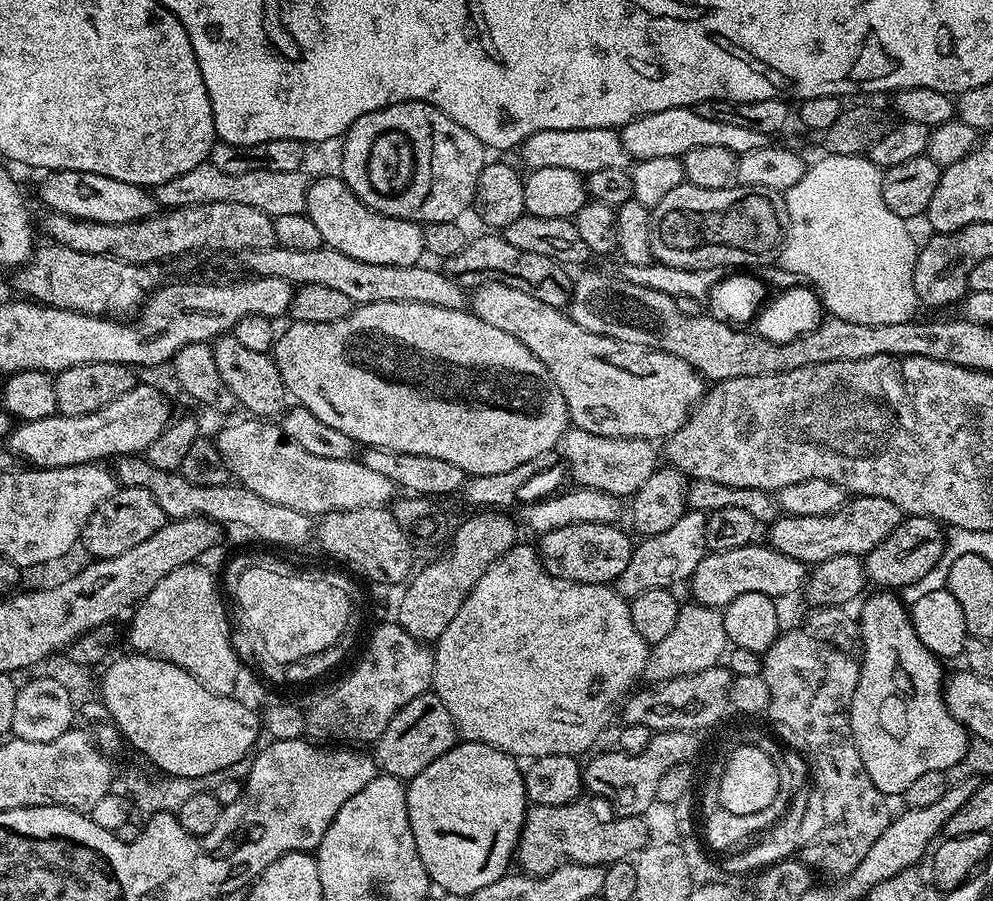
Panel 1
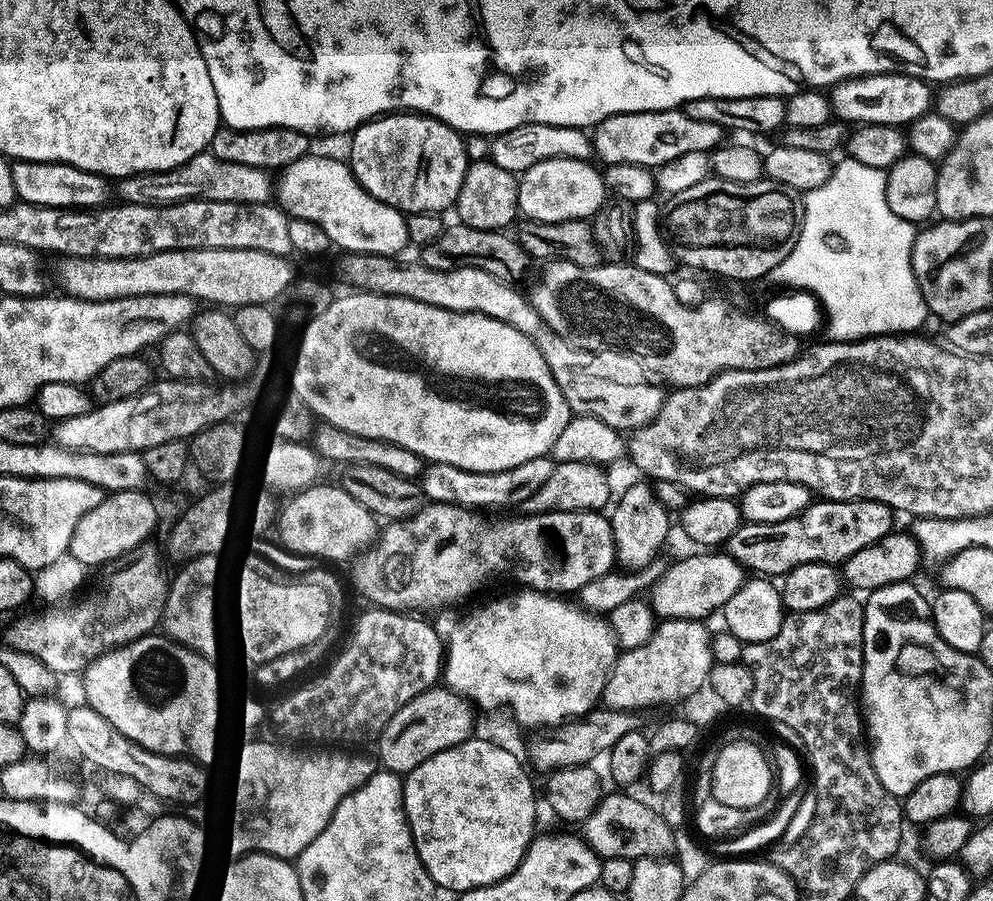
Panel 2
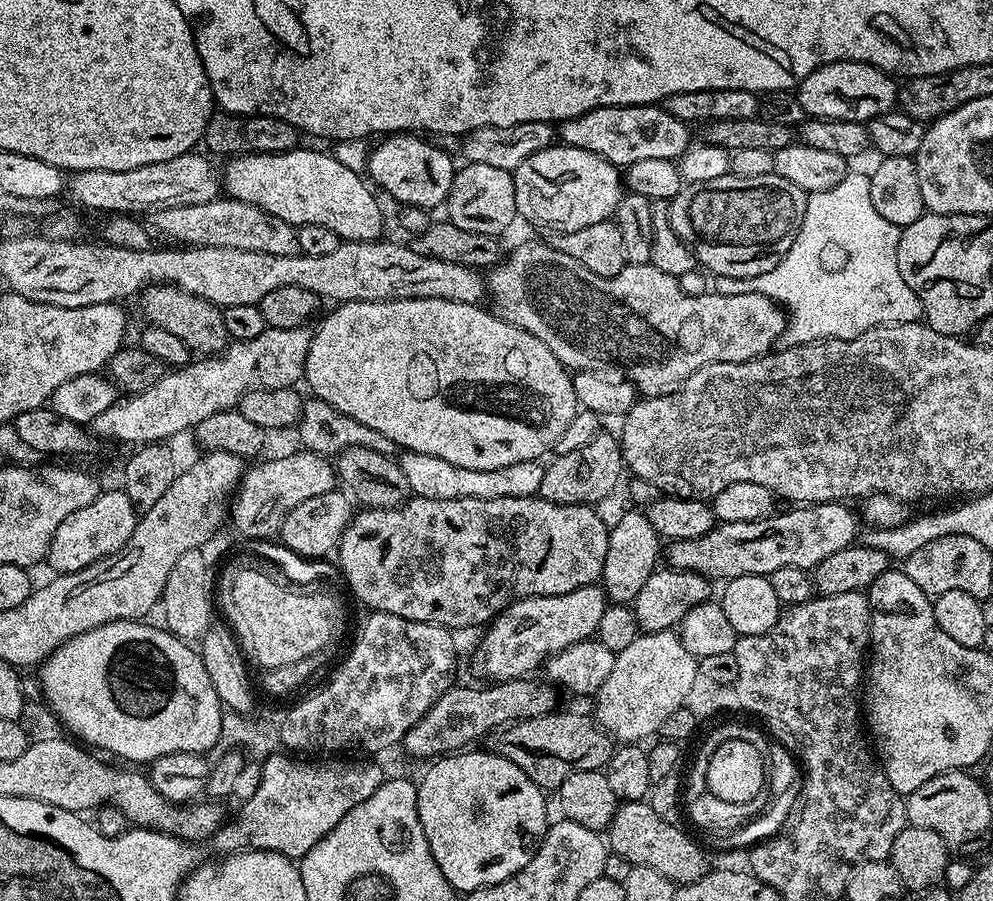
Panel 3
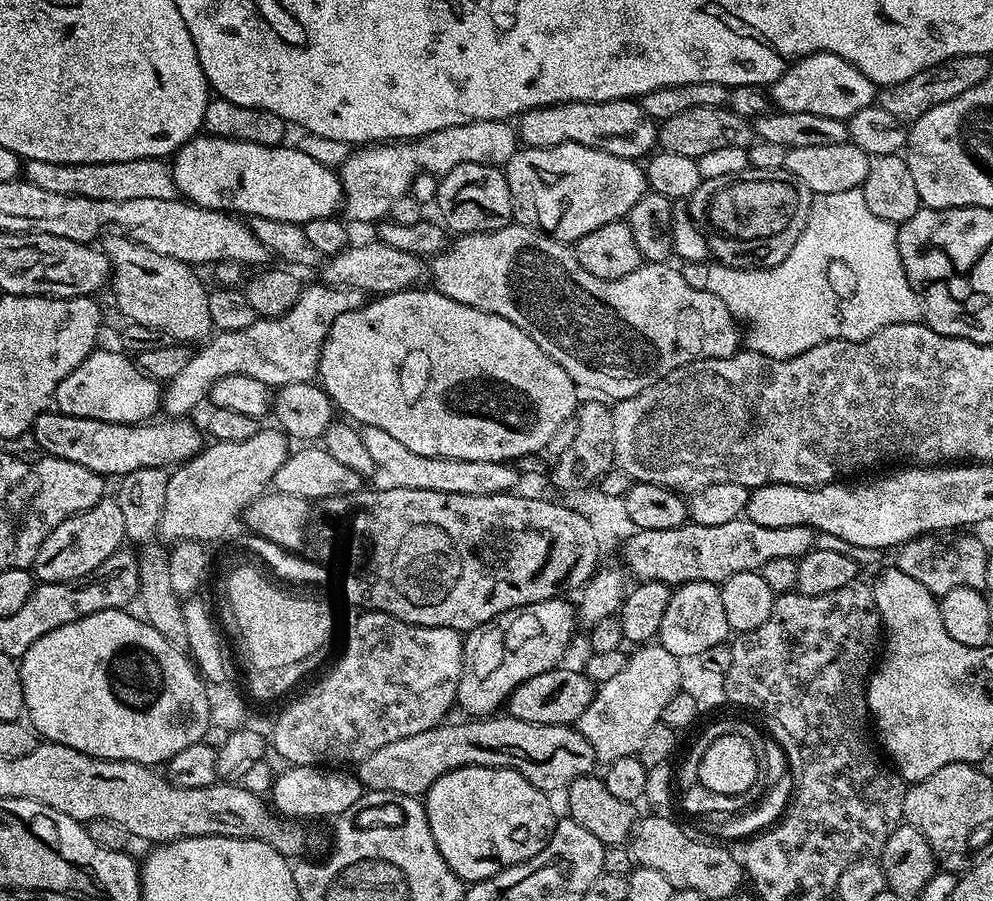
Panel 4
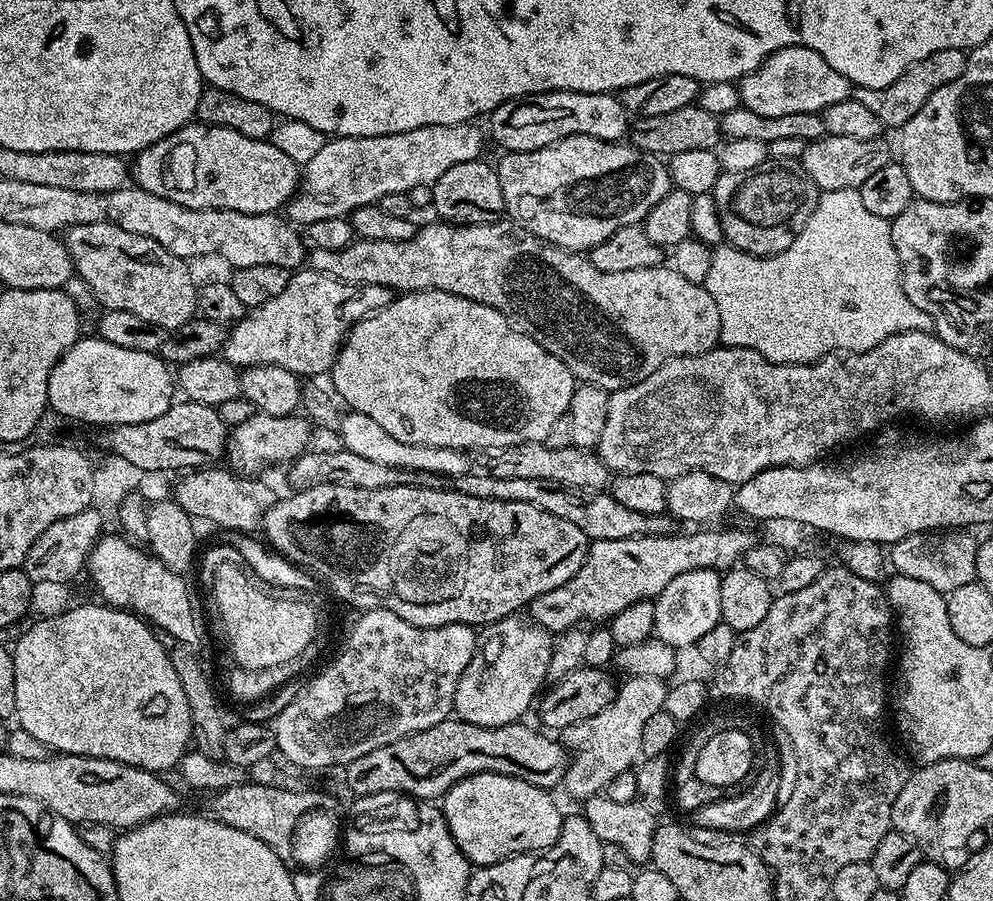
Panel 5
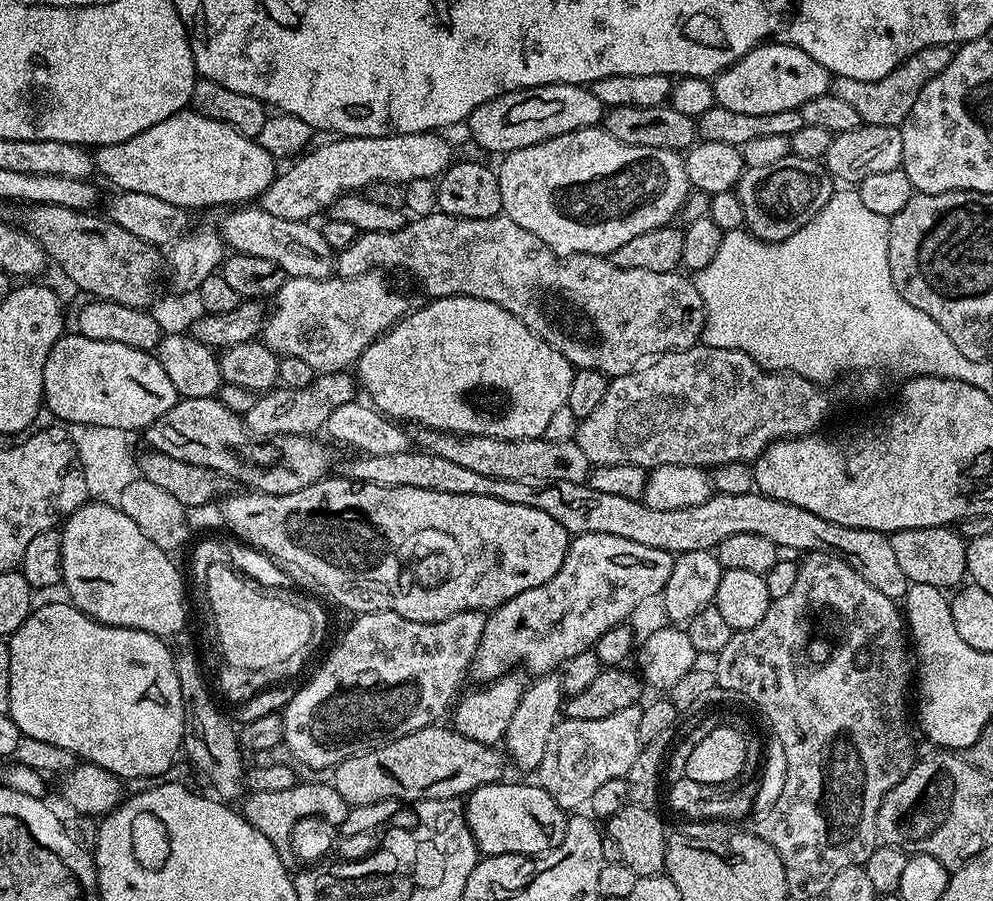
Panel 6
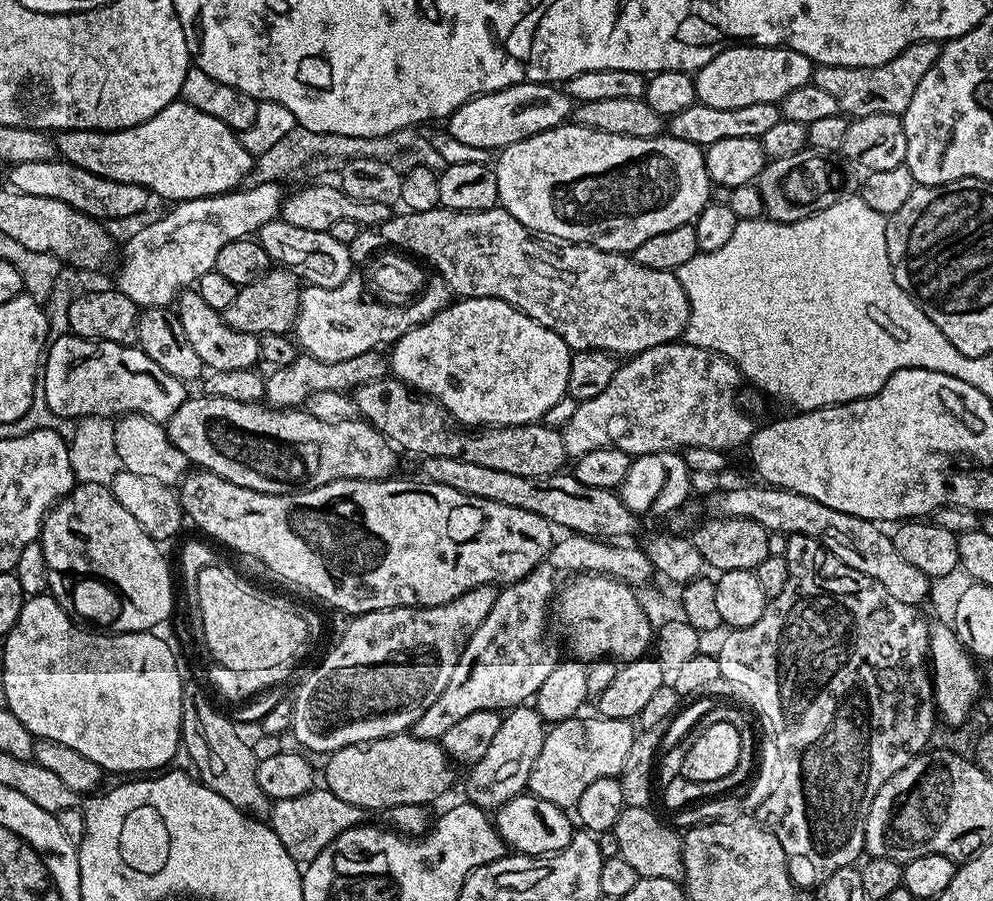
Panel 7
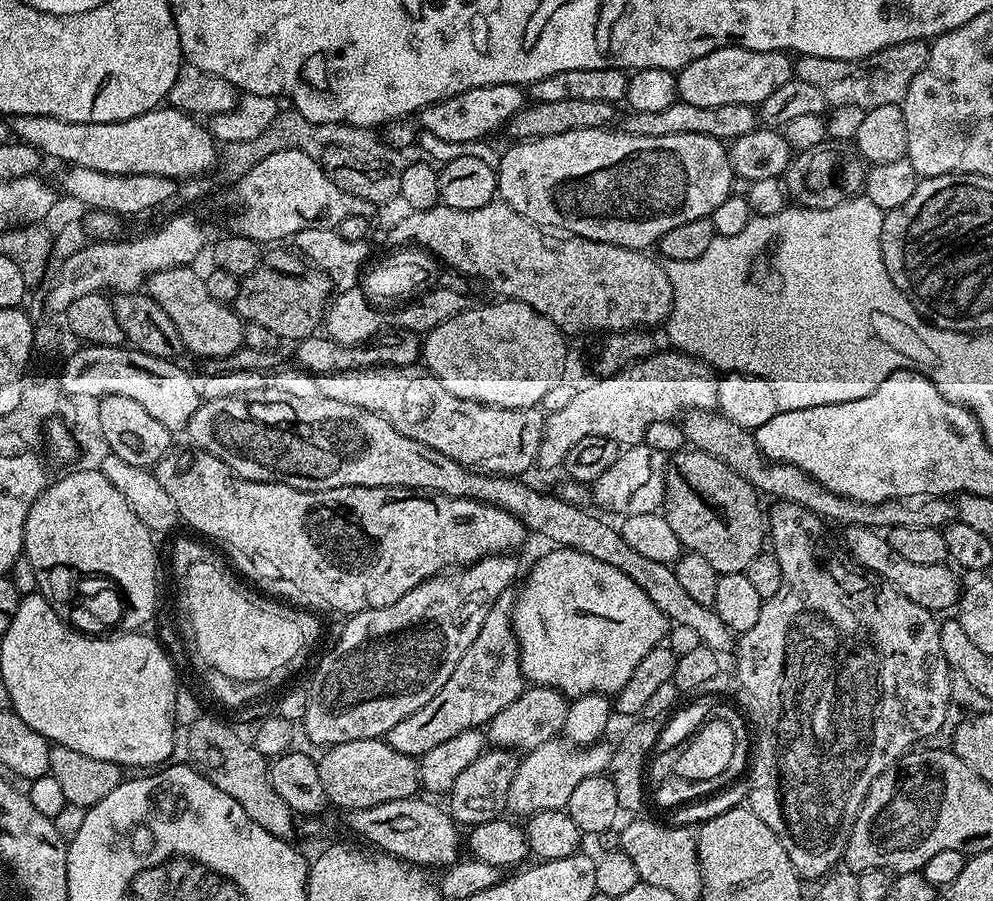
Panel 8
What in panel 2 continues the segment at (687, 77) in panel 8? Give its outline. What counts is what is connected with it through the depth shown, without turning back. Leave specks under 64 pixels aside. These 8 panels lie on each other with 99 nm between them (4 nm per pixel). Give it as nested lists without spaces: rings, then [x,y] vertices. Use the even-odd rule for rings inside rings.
[[[904,73],[856,76],[832,85],[830,103],[835,117],[846,124],[876,124],[903,127],[929,113],[932,90],[927,81]]]

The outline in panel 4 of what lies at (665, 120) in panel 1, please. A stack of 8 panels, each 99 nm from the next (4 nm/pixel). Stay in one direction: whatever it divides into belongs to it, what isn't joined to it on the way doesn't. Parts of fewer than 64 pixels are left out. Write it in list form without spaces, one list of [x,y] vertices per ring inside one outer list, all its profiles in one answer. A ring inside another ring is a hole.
[[[635,99],[606,102],[575,100],[565,104],[543,104],[540,108],[521,112],[514,127],[519,143],[530,148],[581,144],[634,161],[647,157],[658,144],[657,121],[650,119]]]

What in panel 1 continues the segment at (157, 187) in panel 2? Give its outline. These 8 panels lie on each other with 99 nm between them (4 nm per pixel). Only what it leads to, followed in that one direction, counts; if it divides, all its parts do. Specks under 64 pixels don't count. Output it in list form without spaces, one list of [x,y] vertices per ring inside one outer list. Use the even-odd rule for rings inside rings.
[[[205,162],[203,164],[199,164],[198,166],[194,166],[194,170],[190,170],[186,174],[182,174],[181,176],[175,176],[174,178],[170,178],[167,182],[162,185],[159,185],[158,188],[158,200],[161,205],[164,206],[183,206],[186,204],[205,204],[206,202],[242,202],[242,206],[254,206],[254,210],[262,210],[266,213],[266,215],[270,217],[281,216],[282,214],[298,214],[299,212],[304,212],[306,208],[306,189],[310,183],[309,177],[305,175],[303,171],[298,172],[279,172],[278,170],[274,170],[273,168],[269,168],[267,166],[259,166],[260,168],[248,168],[245,172],[228,172],[232,170],[225,170],[219,164],[213,164],[211,162]]]

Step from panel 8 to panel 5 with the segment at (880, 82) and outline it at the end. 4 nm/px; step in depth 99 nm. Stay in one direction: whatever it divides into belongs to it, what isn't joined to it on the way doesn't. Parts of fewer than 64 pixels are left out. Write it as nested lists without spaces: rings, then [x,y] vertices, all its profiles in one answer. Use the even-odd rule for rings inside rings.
[[[963,48],[938,50],[938,54],[922,58],[922,62],[914,62],[914,66],[910,66],[890,86],[856,88],[854,99],[862,102],[862,106],[867,106],[878,117],[878,122],[884,124],[885,129],[899,130],[903,124],[910,122],[910,118],[914,118],[914,114],[918,114],[918,110],[922,110],[922,106],[926,106],[926,98],[930,98],[934,90],[946,86],[946,82],[954,82],[954,78],[962,74],[967,61],[968,57]]]

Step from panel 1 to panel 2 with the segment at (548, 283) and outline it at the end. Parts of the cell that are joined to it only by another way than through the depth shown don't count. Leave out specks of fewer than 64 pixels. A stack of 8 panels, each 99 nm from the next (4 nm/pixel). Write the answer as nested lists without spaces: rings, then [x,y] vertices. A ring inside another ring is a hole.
[[[457,223],[455,227],[445,227],[440,239],[423,249],[422,263],[427,268],[437,268],[443,272],[455,268],[477,268],[486,270],[486,274],[494,274],[499,280],[509,282],[520,282],[516,280],[522,279],[527,274],[530,257],[524,251],[519,239],[512,237],[511,240],[507,236],[509,234],[507,231],[478,230],[461,223]]]

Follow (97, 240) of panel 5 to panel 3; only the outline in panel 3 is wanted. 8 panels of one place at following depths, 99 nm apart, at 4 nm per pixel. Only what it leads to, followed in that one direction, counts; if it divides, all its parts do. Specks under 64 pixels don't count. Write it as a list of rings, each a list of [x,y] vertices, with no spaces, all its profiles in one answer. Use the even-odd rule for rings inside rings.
[[[152,284],[139,293],[139,300],[144,307],[145,321],[180,338],[192,354],[199,354],[201,357],[215,356],[228,347],[230,341],[226,334],[223,311],[206,302],[206,298],[198,298],[173,284]]]

